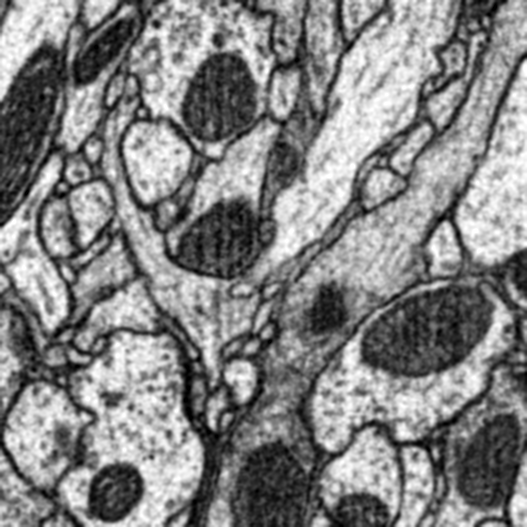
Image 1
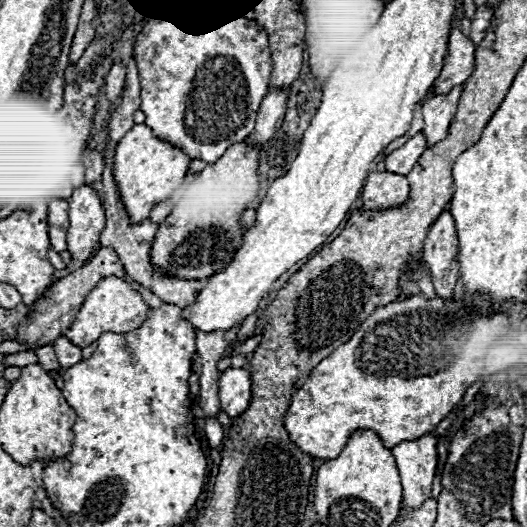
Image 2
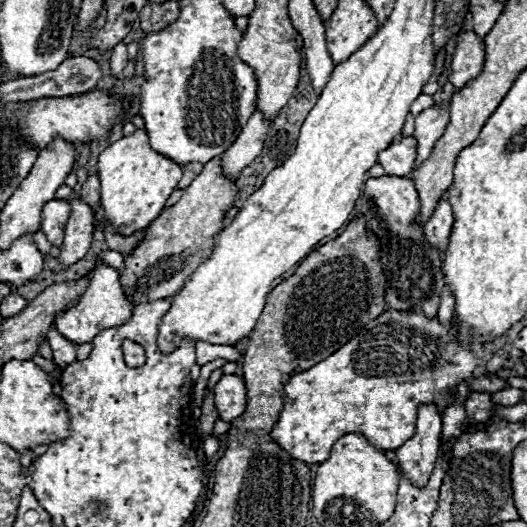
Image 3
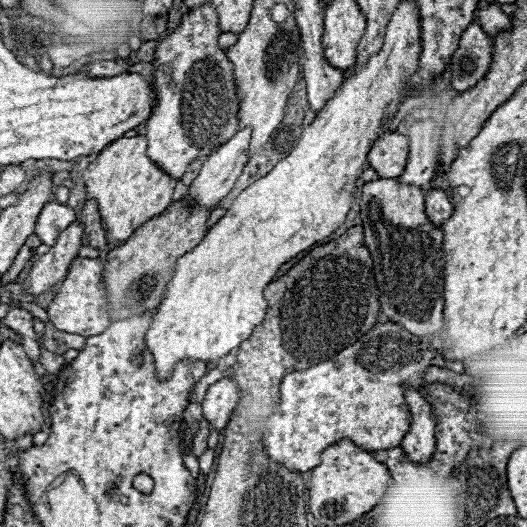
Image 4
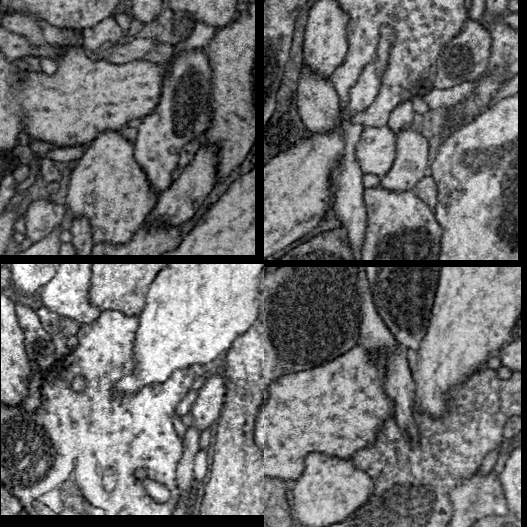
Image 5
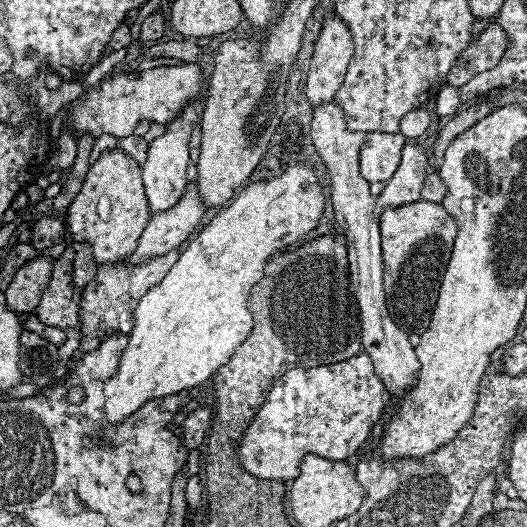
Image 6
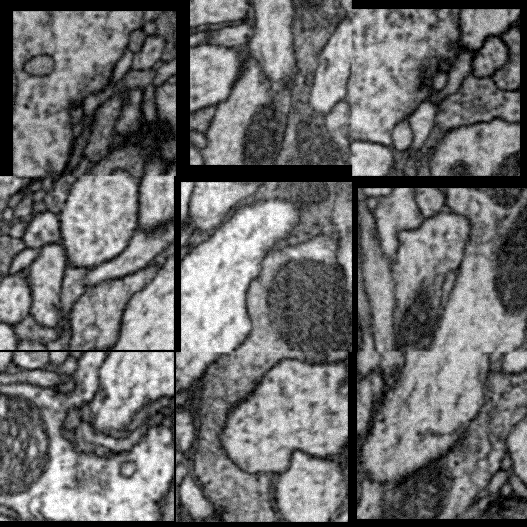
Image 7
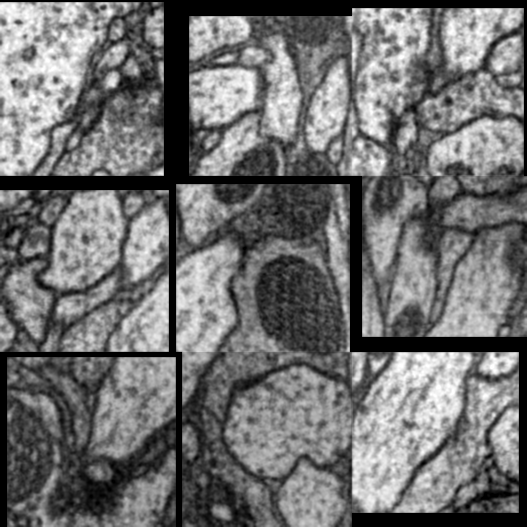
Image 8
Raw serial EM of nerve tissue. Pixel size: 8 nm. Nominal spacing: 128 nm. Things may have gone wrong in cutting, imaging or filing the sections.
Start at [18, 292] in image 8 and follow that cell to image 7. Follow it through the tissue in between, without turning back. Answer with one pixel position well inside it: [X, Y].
[46, 273]

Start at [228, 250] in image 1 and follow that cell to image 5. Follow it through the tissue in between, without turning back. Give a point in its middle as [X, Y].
[121, 273]

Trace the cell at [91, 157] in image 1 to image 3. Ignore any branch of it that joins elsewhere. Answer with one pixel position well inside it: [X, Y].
[91, 190]

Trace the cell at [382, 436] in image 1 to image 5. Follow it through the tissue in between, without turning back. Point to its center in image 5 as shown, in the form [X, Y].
[331, 489]

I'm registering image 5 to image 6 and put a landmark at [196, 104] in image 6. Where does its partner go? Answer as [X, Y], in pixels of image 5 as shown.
[187, 95]

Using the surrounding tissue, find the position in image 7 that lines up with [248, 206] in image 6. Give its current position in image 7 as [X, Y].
[252, 212]

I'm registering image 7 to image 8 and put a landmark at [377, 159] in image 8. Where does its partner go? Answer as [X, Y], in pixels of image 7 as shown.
[373, 160]

